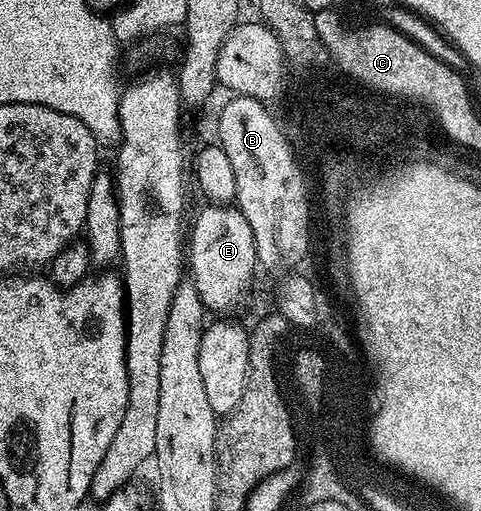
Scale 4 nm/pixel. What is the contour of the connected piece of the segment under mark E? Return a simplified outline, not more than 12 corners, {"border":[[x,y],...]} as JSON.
{"border":[[208,203],[185,260],[208,313],[252,291],[255,239],[237,206]]}

